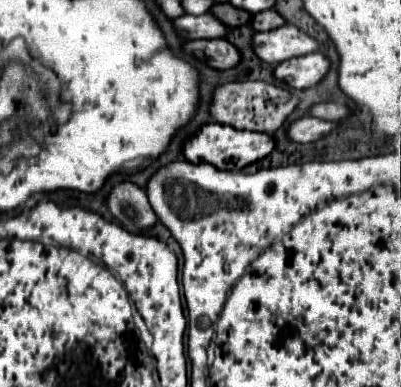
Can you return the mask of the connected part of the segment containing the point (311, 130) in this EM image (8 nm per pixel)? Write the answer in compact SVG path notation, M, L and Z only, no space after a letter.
M305 116L305 118L299 118L299 120L289 124L287 138L291 142L313 142L313 140L329 134L333 130L333 126L335 126L333 122L325 122L319 118Z

